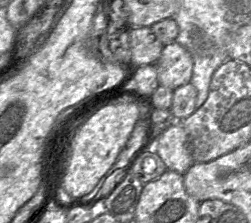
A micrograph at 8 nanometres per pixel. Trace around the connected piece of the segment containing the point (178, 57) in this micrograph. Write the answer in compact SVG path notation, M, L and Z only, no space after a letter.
M177 42L165 45L154 65L161 86L174 90L191 81L193 58L188 50Z

